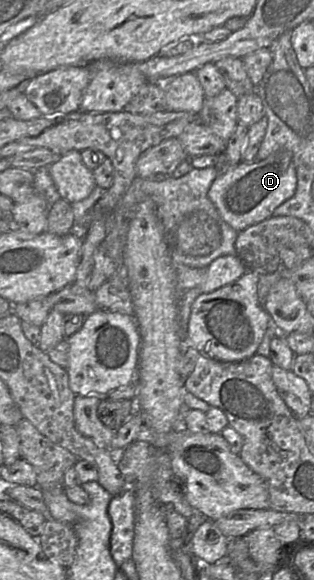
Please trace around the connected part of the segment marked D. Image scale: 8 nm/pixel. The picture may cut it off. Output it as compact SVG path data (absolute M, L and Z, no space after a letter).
M281 149L263 160L241 161L229 166L214 180L208 197L223 220L235 230L241 231L272 216L273 211L294 194L296 183L292 152Z

